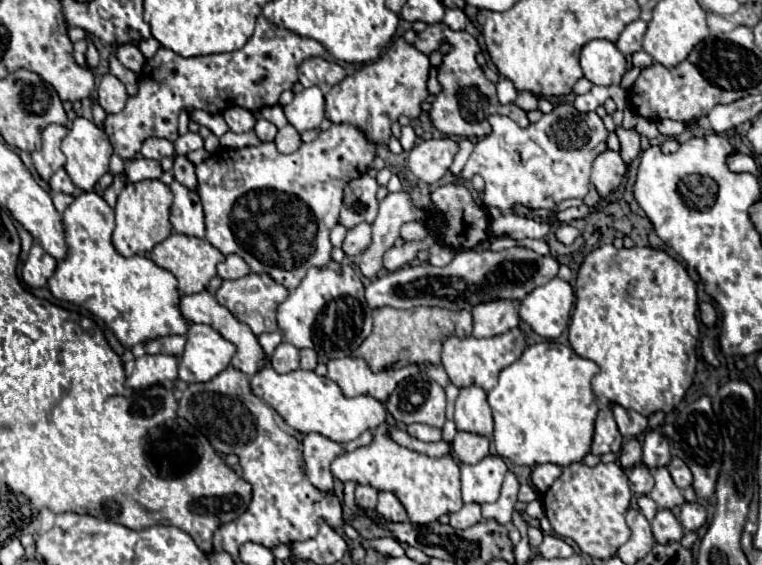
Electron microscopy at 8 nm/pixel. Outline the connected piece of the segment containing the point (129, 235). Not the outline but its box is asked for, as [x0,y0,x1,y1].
[113,181,173,257]

